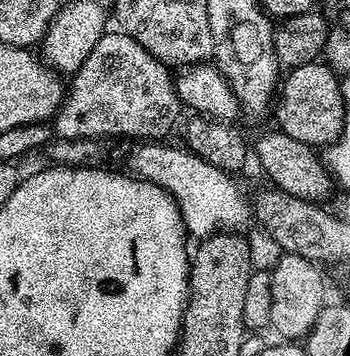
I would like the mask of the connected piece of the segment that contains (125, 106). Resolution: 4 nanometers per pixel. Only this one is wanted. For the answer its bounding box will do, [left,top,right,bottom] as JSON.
[54,31,182,139]

